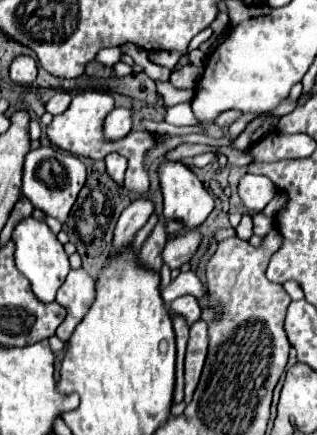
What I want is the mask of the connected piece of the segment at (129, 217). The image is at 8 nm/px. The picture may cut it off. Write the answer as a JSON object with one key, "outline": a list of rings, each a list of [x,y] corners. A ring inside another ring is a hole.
{"outline":[[[149,198],[133,200],[119,216],[119,222],[115,228],[115,238],[113,238],[113,252],[123,250],[151,214],[153,214],[153,202]]]}

